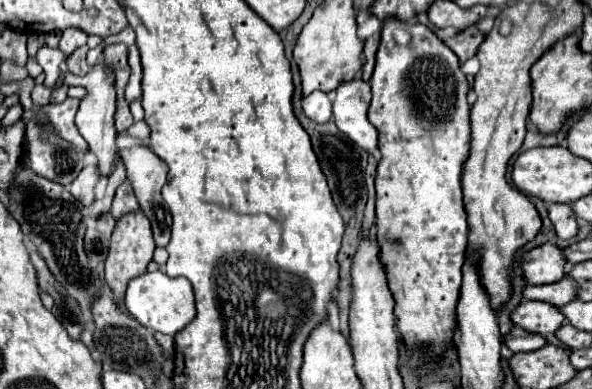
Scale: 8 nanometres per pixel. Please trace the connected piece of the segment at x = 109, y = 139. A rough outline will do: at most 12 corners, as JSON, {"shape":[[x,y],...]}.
{"shape":[[98,61],[84,76],[76,127],[110,175],[116,149],[116,89],[112,67]]}

